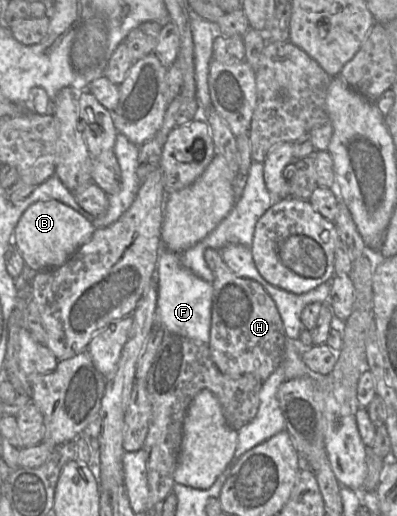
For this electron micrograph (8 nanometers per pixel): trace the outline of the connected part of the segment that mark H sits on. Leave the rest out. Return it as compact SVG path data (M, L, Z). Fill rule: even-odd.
M206 249L204 258L214 275L208 344L211 359L224 375L253 375L264 382L281 364L286 345L285 331L276 305L258 282L236 276L223 261L219 250Z

